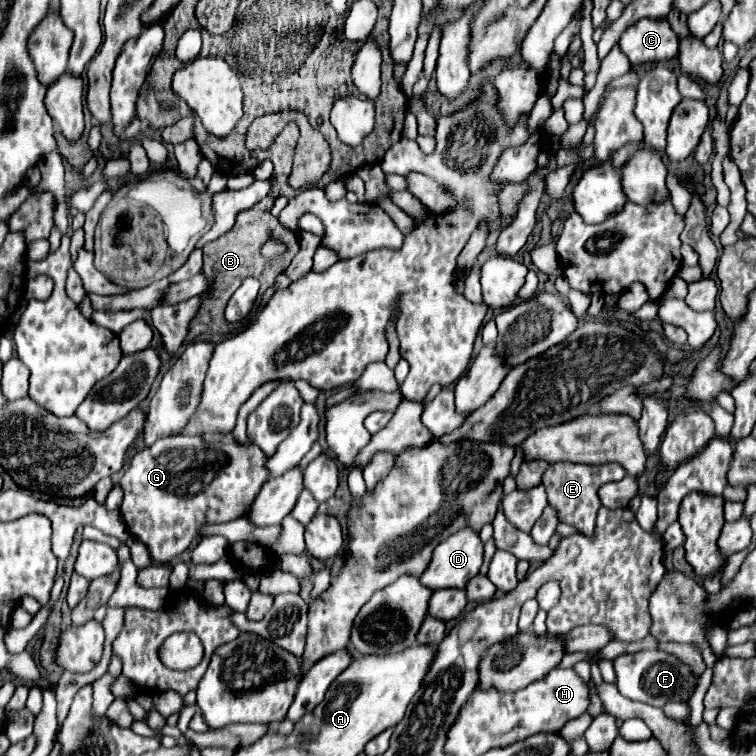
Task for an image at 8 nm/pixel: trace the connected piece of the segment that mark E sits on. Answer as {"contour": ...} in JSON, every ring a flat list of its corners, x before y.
{"contour":[[558,462,550,464,548,470,542,476,542,484,548,494,548,504,556,508,558,520,564,524,572,524,578,528,578,532,592,536,594,524,596,524,596,512,600,510,602,502,598,498,598,490,602,484,612,480,624,478,624,468,620,464,602,464,602,466,590,466,590,464,572,464,572,462]]}

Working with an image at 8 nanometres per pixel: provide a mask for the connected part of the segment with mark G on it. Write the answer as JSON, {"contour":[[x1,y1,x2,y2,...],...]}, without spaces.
{"contour":[[180,434,158,440,154,446,144,448,132,456,130,466,120,478,120,486,124,492,120,512,128,532,148,546,154,564,168,564,178,554,182,554,190,546,192,538,198,536,198,528,202,524,230,522,246,516,246,508,254,504,254,496,258,496,262,484,270,478,270,472,266,472,268,456,256,444,246,444,234,440,206,440,202,436]]}

